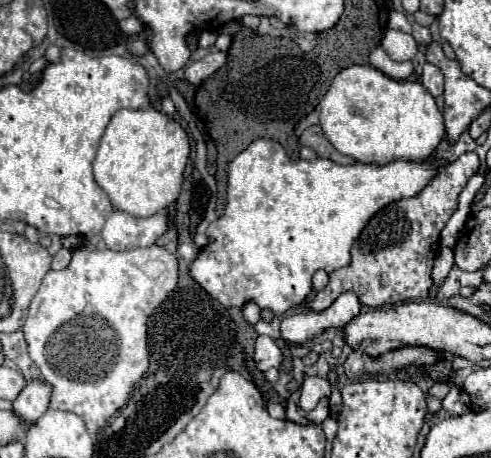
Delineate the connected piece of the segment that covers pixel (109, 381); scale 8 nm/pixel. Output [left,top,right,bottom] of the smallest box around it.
[23,244,177,438]

